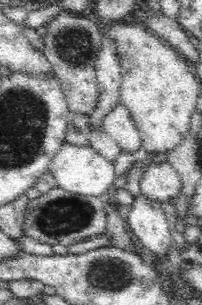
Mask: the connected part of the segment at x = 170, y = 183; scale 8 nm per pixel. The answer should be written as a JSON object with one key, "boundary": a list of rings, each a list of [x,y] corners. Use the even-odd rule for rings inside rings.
{"boundary":[[[167,161],[151,163],[143,171],[140,188],[142,194],[148,194],[151,199],[172,201],[173,197],[183,191],[182,177]]]}

